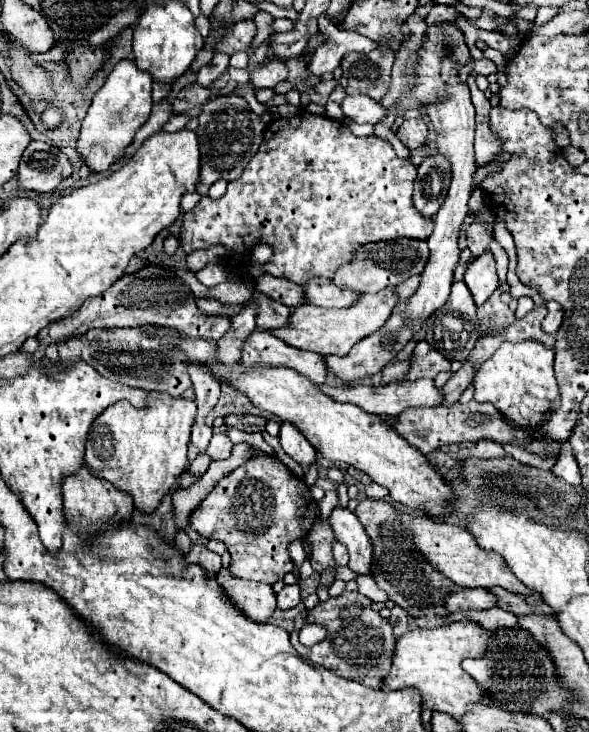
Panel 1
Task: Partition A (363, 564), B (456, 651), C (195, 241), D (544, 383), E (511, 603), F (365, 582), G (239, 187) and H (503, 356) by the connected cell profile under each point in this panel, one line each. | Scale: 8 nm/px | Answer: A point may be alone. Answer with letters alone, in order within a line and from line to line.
A
B
C G
D H
E
F

